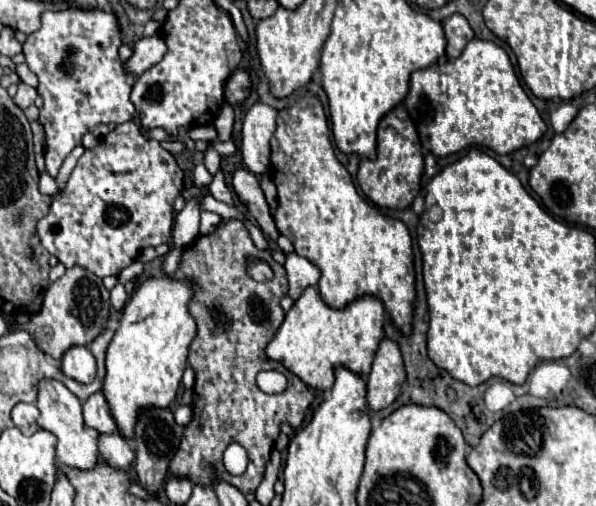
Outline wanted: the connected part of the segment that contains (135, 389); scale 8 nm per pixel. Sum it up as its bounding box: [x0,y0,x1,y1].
[103,274,197,438]

